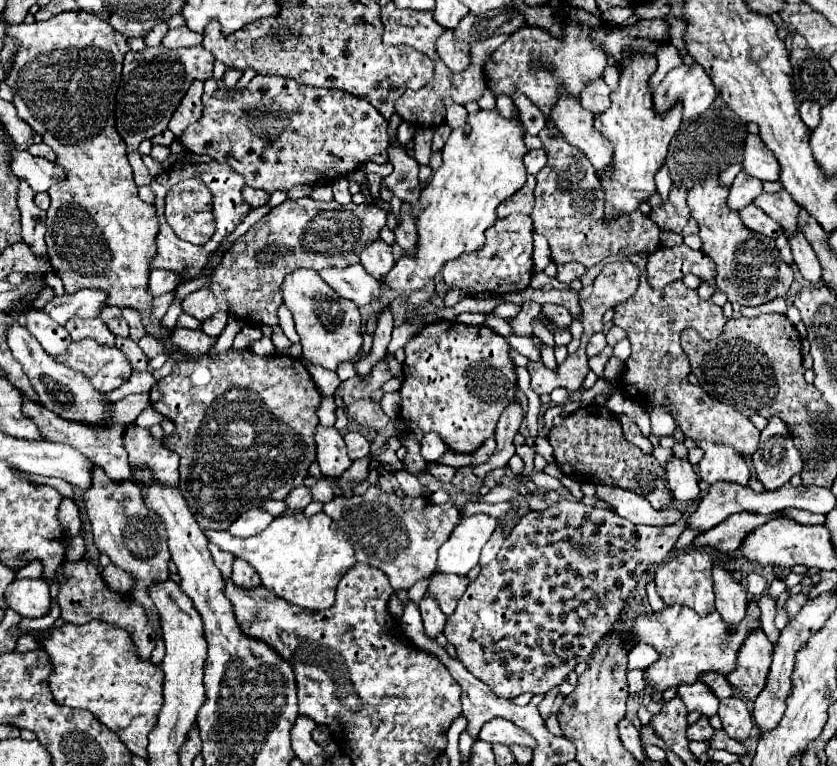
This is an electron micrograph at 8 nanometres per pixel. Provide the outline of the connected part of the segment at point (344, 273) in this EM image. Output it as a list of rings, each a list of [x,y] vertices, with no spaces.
[[[350,265],[346,269],[322,269],[320,271],[322,279],[328,281],[330,287],[334,287],[338,291],[340,297],[354,301],[358,307],[374,301],[382,287],[380,283],[360,265]]]

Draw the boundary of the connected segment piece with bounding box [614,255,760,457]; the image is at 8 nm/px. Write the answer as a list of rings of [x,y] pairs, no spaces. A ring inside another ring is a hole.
[[[628,255],[626,259],[638,266],[641,275],[638,291],[624,305],[618,305],[614,309],[614,325],[622,327],[628,333],[628,341],[632,345],[632,353],[624,363],[620,387],[646,405],[668,407],[676,425],[688,439],[732,445],[742,457],[752,457],[758,445],[760,431],[744,413],[712,399],[702,387],[688,383],[690,365],[680,345],[680,335],[688,327],[696,329],[702,339],[716,339],[726,323],[726,319],[722,317],[722,307],[716,307],[712,301],[702,301],[698,293],[684,287],[682,281],[674,281],[672,285],[654,291],[644,277],[646,255]]]

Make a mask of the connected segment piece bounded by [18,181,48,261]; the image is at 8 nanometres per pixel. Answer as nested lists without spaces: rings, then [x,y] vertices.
[[[20,181],[20,193],[18,193],[18,207],[22,211],[22,241],[36,253],[36,257],[44,257],[44,261],[48,261],[46,255],[46,243],[44,243],[44,233],[46,233],[46,211],[42,211],[40,207],[34,205],[34,191],[30,189],[28,183]]]

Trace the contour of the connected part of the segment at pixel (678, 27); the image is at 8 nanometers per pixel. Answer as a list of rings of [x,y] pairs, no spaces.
[[[668,16],[664,18],[664,20],[670,25],[670,43],[678,49],[680,56],[683,59],[683,63],[686,65],[696,63],[694,59],[688,55],[688,50],[683,39],[687,29],[686,23],[682,19],[673,16]]]

